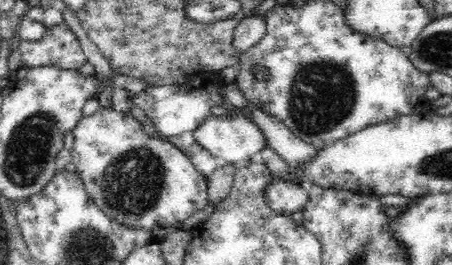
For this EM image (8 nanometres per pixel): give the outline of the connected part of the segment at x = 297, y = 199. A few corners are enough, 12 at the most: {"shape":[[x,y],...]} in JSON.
{"shape":[[269,181],[265,200],[277,214],[301,212],[308,199],[305,184]]}

